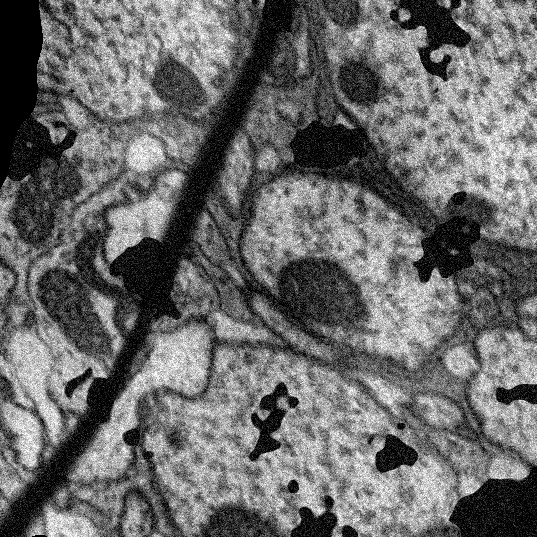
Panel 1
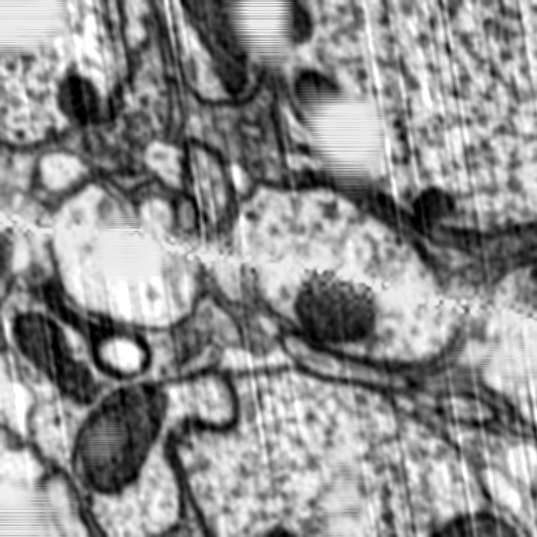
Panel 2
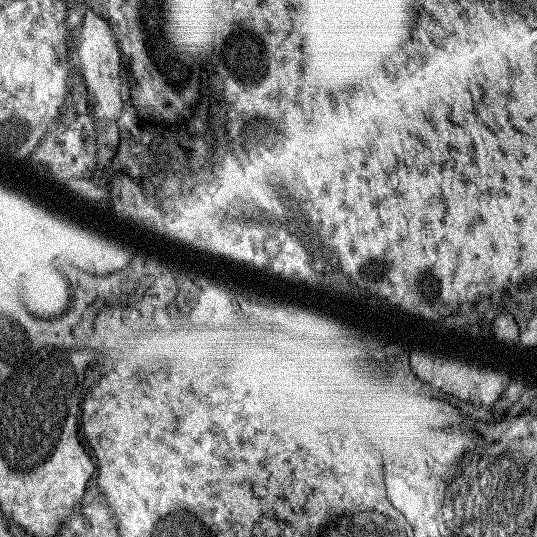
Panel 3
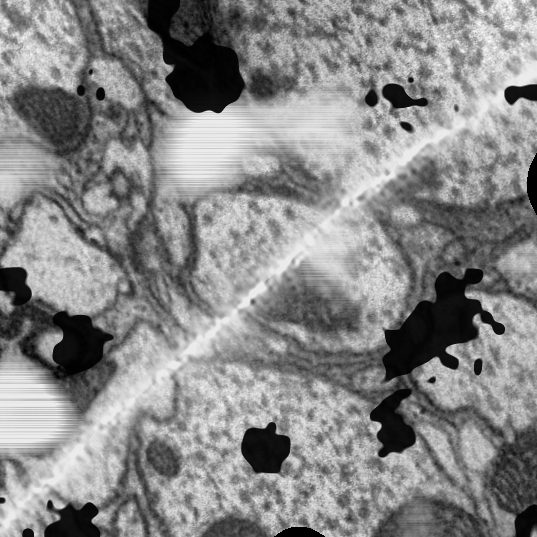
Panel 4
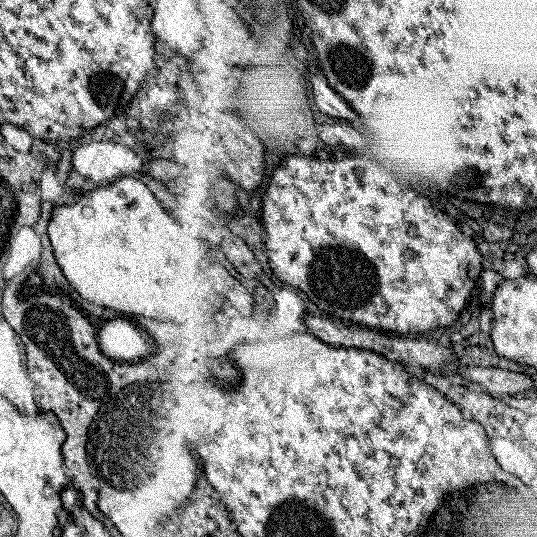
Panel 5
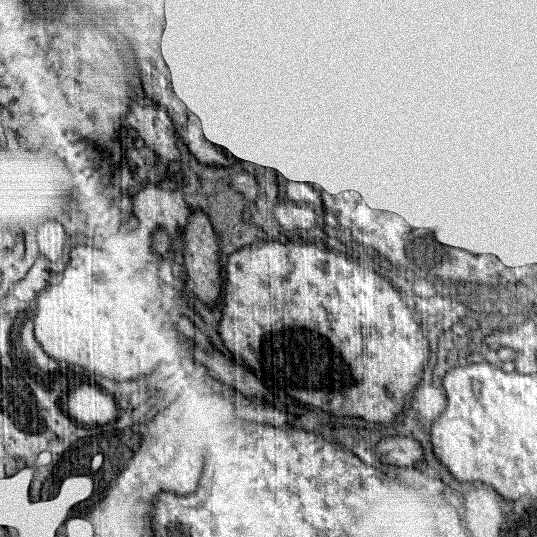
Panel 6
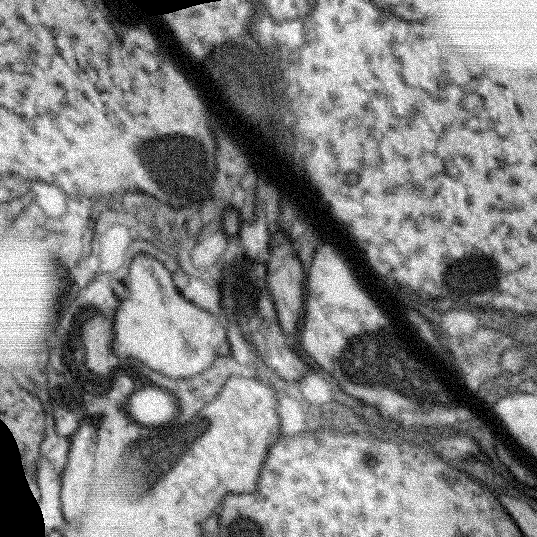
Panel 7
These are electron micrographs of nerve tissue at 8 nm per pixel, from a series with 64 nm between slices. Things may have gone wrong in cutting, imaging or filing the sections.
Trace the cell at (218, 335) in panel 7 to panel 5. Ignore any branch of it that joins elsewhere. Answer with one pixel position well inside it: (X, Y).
(116, 247)

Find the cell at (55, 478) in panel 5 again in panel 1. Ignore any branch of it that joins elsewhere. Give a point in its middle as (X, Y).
(25, 427)

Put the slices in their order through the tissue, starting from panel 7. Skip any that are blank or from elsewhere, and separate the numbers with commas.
7, 4, 6, 1, 2, 5, 3

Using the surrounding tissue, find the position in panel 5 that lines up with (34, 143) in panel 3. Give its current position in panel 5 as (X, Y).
(126, 93)

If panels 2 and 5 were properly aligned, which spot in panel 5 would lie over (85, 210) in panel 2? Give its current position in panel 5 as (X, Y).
(120, 202)

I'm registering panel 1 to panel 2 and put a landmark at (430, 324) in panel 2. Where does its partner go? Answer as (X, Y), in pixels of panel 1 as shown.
(415, 321)

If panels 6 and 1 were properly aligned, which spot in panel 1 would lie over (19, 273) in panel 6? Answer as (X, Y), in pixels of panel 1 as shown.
(105, 192)

